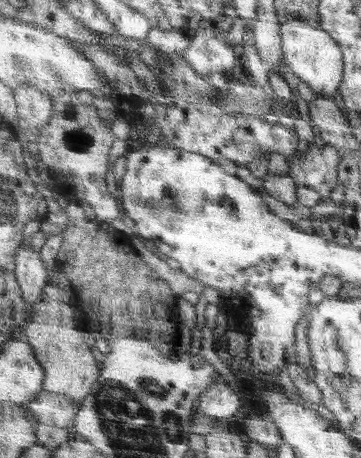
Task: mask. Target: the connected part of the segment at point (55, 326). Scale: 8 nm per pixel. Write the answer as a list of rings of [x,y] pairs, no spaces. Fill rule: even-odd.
[[[52,283],[45,288],[45,299],[38,304],[35,304],[34,315],[32,320],[25,328],[26,340],[36,349],[38,361],[44,365],[47,372],[45,380],[45,390],[54,392],[56,394],[65,394],[73,398],[76,406],[83,406],[86,401],[91,398],[91,393],[95,384],[99,381],[101,376],[100,364],[96,360],[96,354],[92,352],[92,347],[86,343],[86,337],[76,328],[76,314],[74,308],[67,304],[64,300],[67,292],[64,289],[52,285]]]

